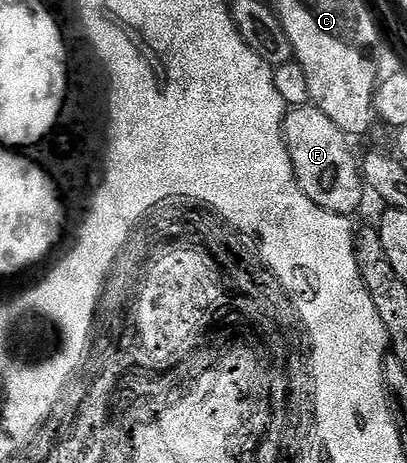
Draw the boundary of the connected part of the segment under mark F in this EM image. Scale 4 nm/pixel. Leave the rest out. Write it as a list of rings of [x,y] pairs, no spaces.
[[[311,105],[289,110],[284,116],[284,139],[292,158],[292,168],[301,189],[322,209],[335,215],[352,217],[366,196],[362,163],[352,152],[349,136],[345,135],[326,113]]]

